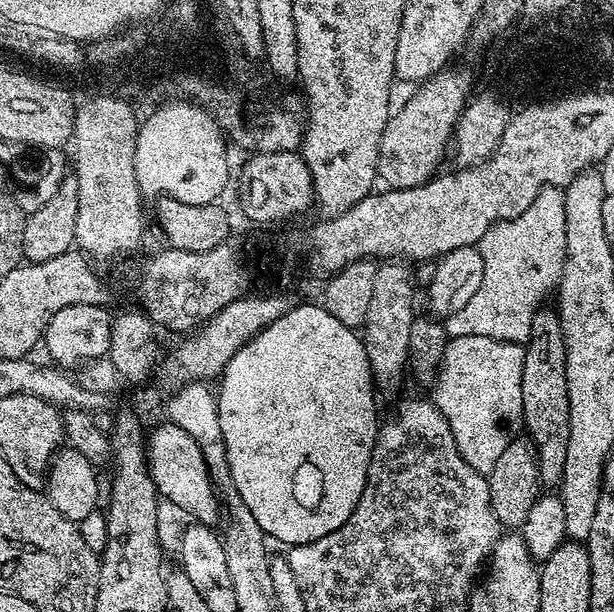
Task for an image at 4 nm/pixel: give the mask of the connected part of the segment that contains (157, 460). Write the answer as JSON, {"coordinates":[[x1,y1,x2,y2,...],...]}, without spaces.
{"coordinates":[[161,421,161,426,151,427,146,438,146,453,148,455,148,471,156,485,157,495,168,502,173,502,184,514,193,514,191,517,197,522,205,524,215,523,215,518,222,514,222,502,219,502,218,491,213,483,212,474,208,471,206,460,202,456,202,448,194,444,192,437,182,428,178,428,172,422]]}

